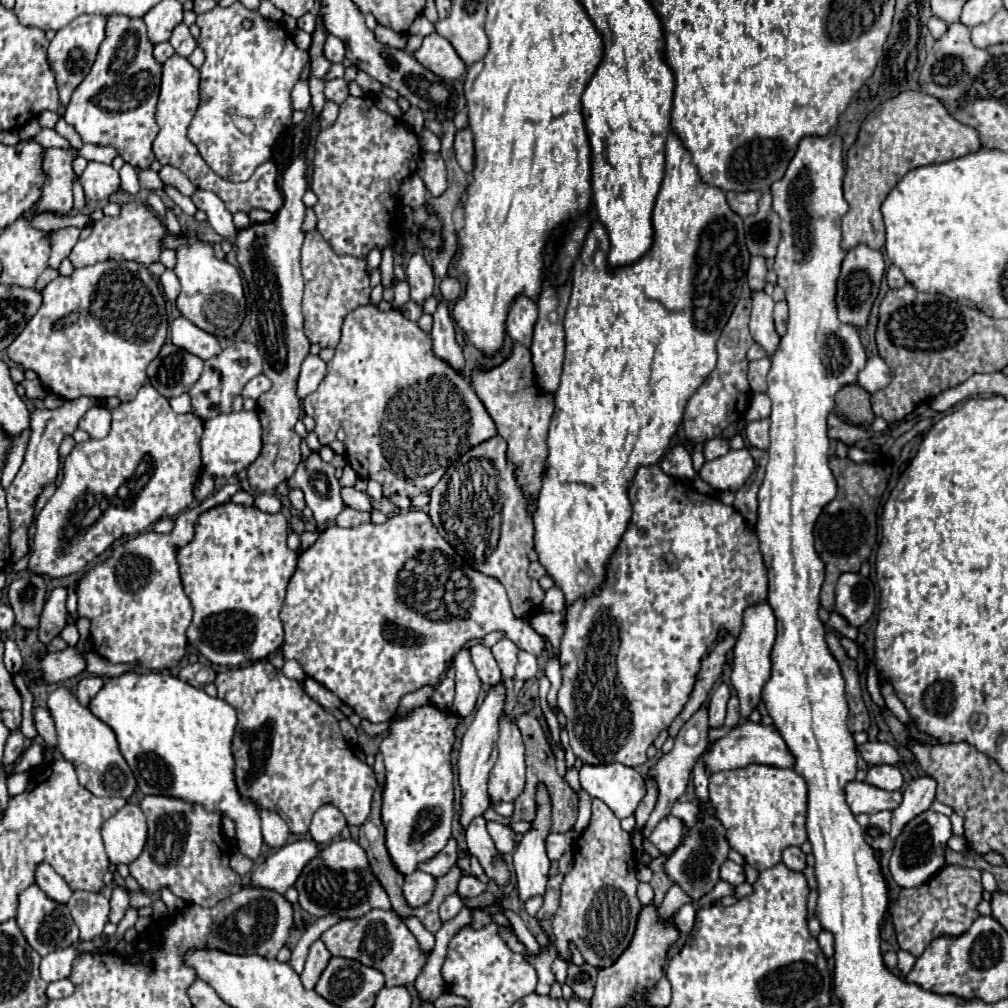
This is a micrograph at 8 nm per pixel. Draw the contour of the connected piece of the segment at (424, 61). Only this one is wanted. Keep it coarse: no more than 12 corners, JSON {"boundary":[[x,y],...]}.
{"boundary":[[440,34],[424,38],[414,58],[444,80],[456,80],[466,64]]}

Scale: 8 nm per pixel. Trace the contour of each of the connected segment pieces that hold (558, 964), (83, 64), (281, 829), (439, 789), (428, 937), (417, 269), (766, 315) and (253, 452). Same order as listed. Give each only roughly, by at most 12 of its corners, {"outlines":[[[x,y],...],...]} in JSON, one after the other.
{"outlines":[[[556,956],[552,964],[556,980],[564,984],[568,972],[568,960]],[[78,16],[48,46],[66,106],[106,38],[106,16]],[[260,810],[264,842],[280,848],[290,838],[278,812]],[[424,704],[380,744],[386,846],[402,874],[452,836],[462,718]],[[406,918],[406,926],[424,952],[434,946],[434,934],[418,918]],[[422,254],[406,264],[410,298],[422,304],[434,292],[432,266]],[[752,294],[750,334],[772,358],[780,346],[772,318],[774,300]],[[242,410],[206,420],[204,472],[230,478],[260,454],[262,426]]]}

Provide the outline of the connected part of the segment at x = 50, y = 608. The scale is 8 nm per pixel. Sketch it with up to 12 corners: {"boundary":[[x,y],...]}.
{"boundary":[[66,588],[52,590],[38,638],[48,644],[66,626]]}

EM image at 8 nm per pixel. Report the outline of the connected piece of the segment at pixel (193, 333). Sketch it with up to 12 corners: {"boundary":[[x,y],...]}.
{"boundary":[[182,316],[170,324],[172,344],[208,360],[222,350],[216,336]]}

